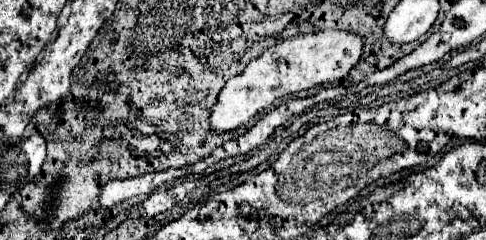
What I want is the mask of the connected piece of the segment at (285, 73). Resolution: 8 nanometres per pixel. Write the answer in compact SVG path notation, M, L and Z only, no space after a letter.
M324 30L278 42L262 56L254 58L244 72L226 82L210 112L210 132L224 134L238 130L244 122L286 94L296 94L324 82L342 80L360 60L362 48L364 40L360 36L342 30Z

